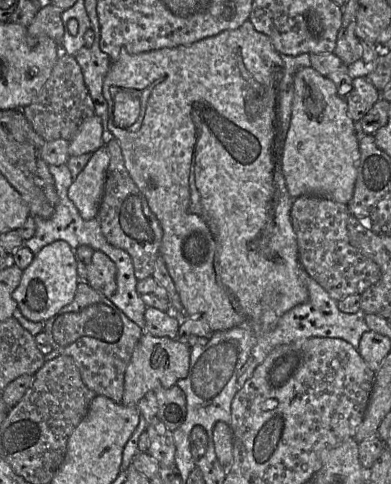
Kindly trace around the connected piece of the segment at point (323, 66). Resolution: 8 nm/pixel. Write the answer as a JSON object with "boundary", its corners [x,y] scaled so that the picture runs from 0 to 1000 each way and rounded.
{"boundary":[[[852,107],[790,112],[795,138],[824,157],[844,163],[862,182],[862,194],[887,205],[898,190],[900,161],[893,140]]]}

